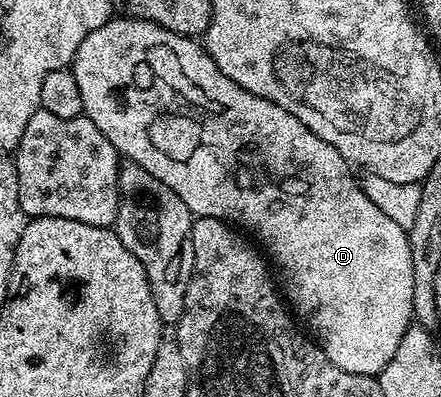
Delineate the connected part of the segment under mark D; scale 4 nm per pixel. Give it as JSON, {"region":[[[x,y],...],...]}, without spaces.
{"region":[[[110,17],[99,29],[87,33],[71,64],[75,81],[79,81],[79,93],[83,93],[85,118],[99,125],[99,133],[103,133],[103,137],[107,137],[107,141],[115,145],[122,160],[147,169],[151,177],[163,181],[163,185],[167,185],[167,189],[171,189],[171,193],[175,193],[175,197],[179,197],[179,201],[183,201],[183,205],[187,205],[187,209],[196,218],[221,219],[252,236],[267,256],[288,306],[295,309],[296,318],[308,328],[317,346],[323,349],[323,353],[327,353],[331,361],[335,361],[335,365],[339,365],[339,369],[347,369],[347,373],[360,375],[380,375],[387,361],[395,357],[395,349],[399,349],[399,341],[403,341],[403,333],[411,326],[413,319],[411,249],[406,228],[395,225],[395,221],[391,221],[391,217],[387,217],[387,213],[383,213],[383,209],[379,209],[379,205],[375,205],[375,201],[371,201],[371,197],[363,193],[354,168],[341,156],[339,149],[335,149],[335,145],[327,145],[327,141],[307,129],[307,125],[303,125],[303,121],[299,121],[295,113],[287,113],[287,109],[263,97],[255,97],[255,93],[247,93],[247,89],[235,85],[231,77],[218,69],[213,58],[196,38],[171,33],[171,29],[163,29],[163,25],[149,19],[117,18]]]}

